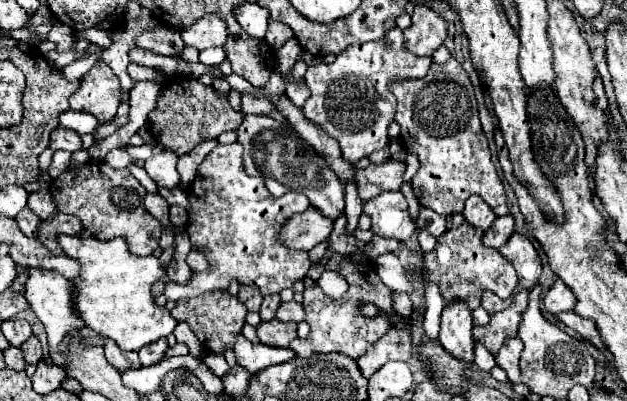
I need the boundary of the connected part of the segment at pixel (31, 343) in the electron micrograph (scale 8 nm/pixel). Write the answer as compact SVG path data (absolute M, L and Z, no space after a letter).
M31 336L29 340L25 340L25 344L21 344L21 352L25 356L25 362L39 361L41 359L41 344L35 336Z

